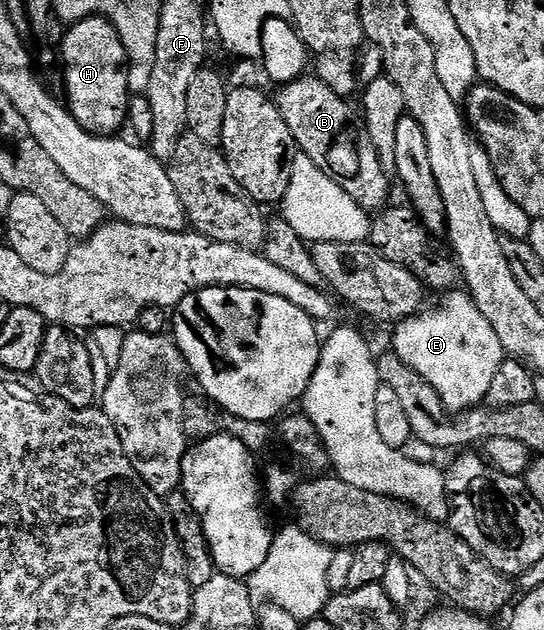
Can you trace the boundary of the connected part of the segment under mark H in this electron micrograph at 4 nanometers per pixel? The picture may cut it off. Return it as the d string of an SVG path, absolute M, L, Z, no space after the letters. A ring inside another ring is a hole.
M87 16L85 20L75 21L72 28L64 36L60 44L60 52L64 55L64 88L68 91L66 107L80 125L95 136L112 136L120 127L124 128L128 119L128 69L130 61L126 46L122 46L122 38L118 38L118 30L109 22L107 16Z

